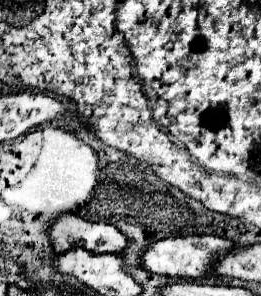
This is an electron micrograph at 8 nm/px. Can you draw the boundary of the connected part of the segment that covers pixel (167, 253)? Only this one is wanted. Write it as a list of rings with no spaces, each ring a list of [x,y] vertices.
[[[179,236],[179,238],[163,238],[145,248],[141,254],[141,268],[153,274],[161,274],[167,278],[203,278],[211,272],[213,262],[227,250],[237,248],[231,240],[219,236]]]

